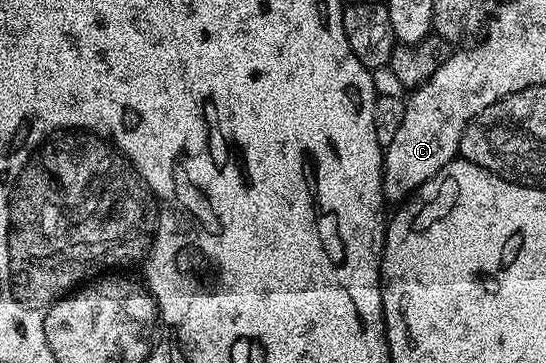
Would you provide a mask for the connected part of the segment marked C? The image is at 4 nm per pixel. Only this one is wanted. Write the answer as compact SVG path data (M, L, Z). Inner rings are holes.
M458 50L442 63L430 80L411 94L414 96L406 99L404 121L400 121L396 137L392 137L392 141L384 148L382 193L391 204L401 204L420 185L424 185L424 181L436 177L444 165L451 163L459 154L466 126L497 100L496 93L482 93L482 85L474 87L474 59L468 59L465 50Z

